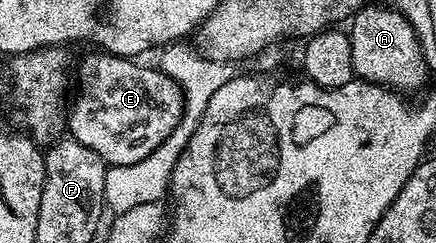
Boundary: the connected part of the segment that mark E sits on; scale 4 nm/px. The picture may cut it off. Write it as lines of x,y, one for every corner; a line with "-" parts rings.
100,54
101,56
89,56
81,64
81,93
77,97
72,97
71,107
67,112
67,132
70,137
79,142
83,142
83,146
91,146
91,150
95,150
95,154
99,154
99,158
105,160
106,165
127,166
139,162
143,158
147,158
147,154
151,154
151,150
159,150
159,146
163,146
163,142
167,142
167,138
171,134
171,130
175,130
175,126
181,124
181,119
185,113
185,96
181,93
181,88
170,76
162,72
160,67
140,68
136,59
128,56
110,56
108,54

